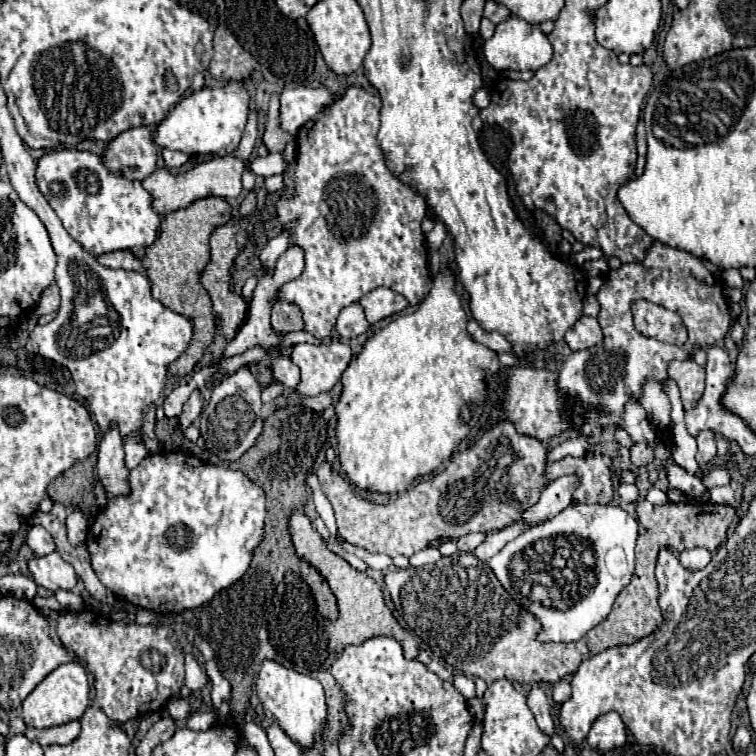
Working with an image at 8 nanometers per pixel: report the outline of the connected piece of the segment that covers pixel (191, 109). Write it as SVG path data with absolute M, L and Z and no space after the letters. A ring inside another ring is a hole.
M228 82L226 86L202 88L182 98L158 124L154 132L154 142L158 148L180 150L188 156L194 154L232 154L240 142L248 120L248 100L250 94L240 82Z

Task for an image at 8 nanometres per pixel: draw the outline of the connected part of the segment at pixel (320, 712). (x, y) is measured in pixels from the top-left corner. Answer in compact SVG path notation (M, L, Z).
M264 660L256 680L256 694L264 704L264 710L278 722L278 726L300 746L304 748L320 748L322 746L322 730L326 726L326 700L324 688L316 678L298 674L296 670L284 668L278 662Z

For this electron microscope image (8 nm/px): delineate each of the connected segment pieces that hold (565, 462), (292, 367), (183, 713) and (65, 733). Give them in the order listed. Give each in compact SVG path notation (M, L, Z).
M590 454L584 458L566 456L558 462L550 462L544 472L548 482L566 474L576 474L580 478L580 484L574 490L574 502L584 504L610 504L614 498L614 474L618 474L620 482L636 480L630 470L612 470L612 458L608 454Z
M278 356L272 364L272 372L274 372L274 380L282 382L290 390L294 390L300 382L300 368L290 358Z
M174 698L164 706L164 714L168 714L174 722L184 722L188 718L188 700Z
M72 720L72 722L68 722L68 724L44 728L44 730L26 728L24 734L26 734L30 740L38 742L42 748L46 748L46 746L50 746L50 744L70 744L70 742L76 740L78 734L80 734L80 722L78 722L78 720Z

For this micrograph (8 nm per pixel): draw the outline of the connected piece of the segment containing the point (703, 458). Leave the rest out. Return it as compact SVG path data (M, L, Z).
M702 430L696 436L696 442L698 442L698 454L696 454L698 464L708 464L716 456L716 432Z

